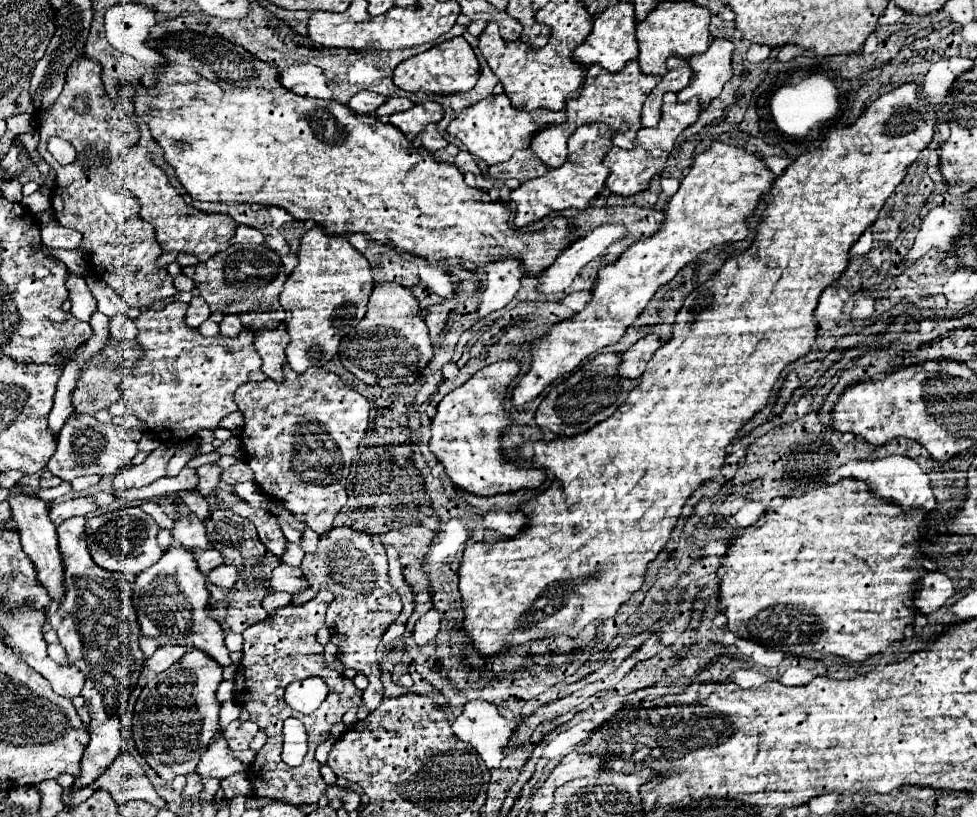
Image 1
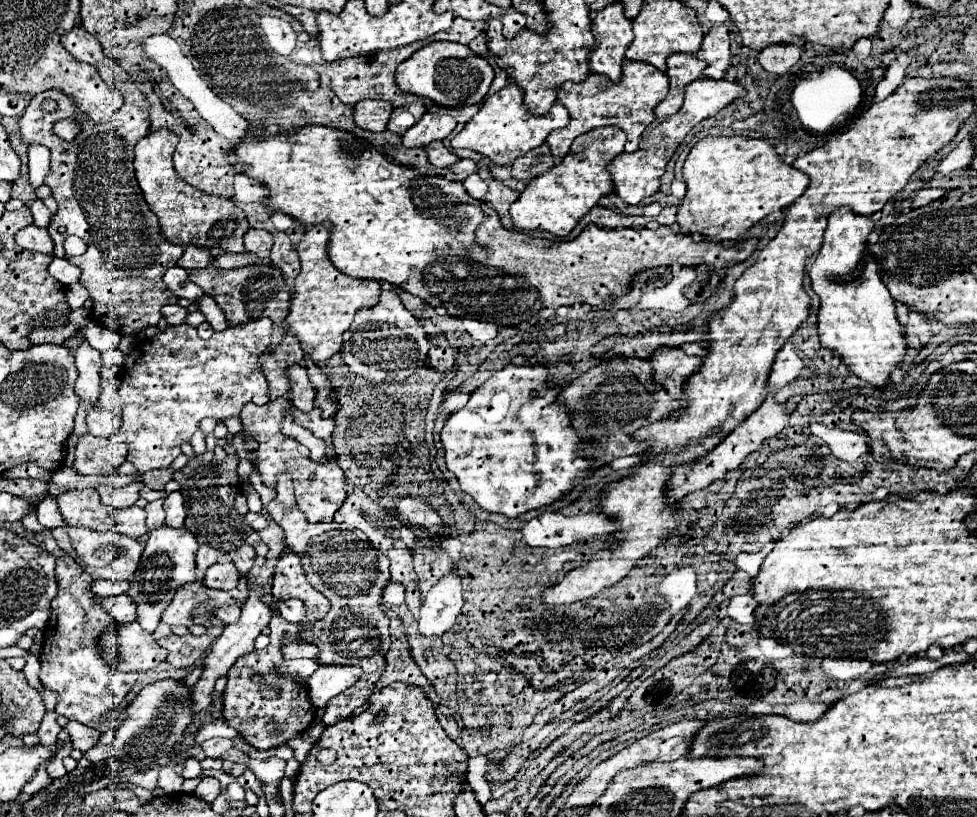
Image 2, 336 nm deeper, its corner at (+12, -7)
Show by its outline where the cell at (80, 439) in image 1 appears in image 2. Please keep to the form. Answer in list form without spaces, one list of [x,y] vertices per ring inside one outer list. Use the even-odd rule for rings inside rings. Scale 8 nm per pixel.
[[[80,437],[74,469],[80,475],[114,473],[126,461],[126,445],[104,437]]]

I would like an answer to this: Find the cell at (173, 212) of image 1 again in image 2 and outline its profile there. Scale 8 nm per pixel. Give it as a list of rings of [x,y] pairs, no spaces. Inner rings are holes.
[[[168,129],[150,131],[134,147],[134,169],[142,195],[150,211],[158,217],[160,231],[166,241],[176,245],[198,245],[208,249],[224,249],[242,253],[242,235],[248,231],[246,215],[234,201],[218,195],[206,195],[184,183],[172,167],[172,155],[176,149],[176,135]]]

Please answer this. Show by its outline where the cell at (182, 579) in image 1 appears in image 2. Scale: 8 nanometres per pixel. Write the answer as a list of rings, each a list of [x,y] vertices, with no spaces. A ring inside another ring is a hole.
[[[158,527],[150,533],[142,553],[142,561],[128,589],[128,597],[136,603],[136,613],[138,613],[136,621],[144,629],[156,631],[162,613],[166,611],[166,607],[176,595],[176,589],[190,581],[196,581],[196,551],[198,551],[198,543],[192,537],[192,533],[188,533],[186,529]]]

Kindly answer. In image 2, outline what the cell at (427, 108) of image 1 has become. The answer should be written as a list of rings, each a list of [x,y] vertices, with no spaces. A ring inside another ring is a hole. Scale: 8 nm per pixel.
[[[424,113],[422,119],[412,125],[402,135],[402,145],[404,147],[426,147],[430,141],[444,139],[452,129],[456,127],[456,121],[450,115],[438,115],[438,113]]]

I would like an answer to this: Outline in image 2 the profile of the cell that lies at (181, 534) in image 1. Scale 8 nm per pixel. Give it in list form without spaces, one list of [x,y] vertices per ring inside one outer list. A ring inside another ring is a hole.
[[[172,491],[164,499],[164,511],[166,511],[166,525],[180,529],[186,519],[186,509],[184,509],[184,499],[178,491]]]

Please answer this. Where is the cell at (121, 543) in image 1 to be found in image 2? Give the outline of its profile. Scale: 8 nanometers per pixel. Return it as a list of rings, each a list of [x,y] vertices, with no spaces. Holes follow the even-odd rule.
[[[58,527],[52,529],[52,535],[58,543],[60,549],[64,549],[64,553],[68,553],[70,557],[74,557],[82,567],[90,567],[84,569],[94,581],[98,577],[102,579],[112,579],[112,581],[126,581],[132,577],[132,573],[138,569],[140,563],[140,555],[142,555],[142,545],[138,539],[120,535],[116,531],[94,531],[94,529],[86,529],[86,527]]]

